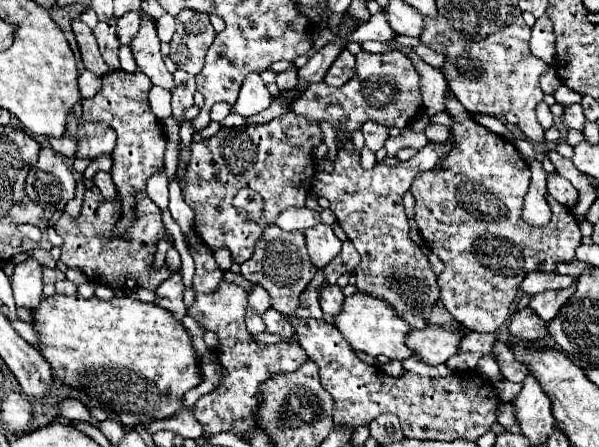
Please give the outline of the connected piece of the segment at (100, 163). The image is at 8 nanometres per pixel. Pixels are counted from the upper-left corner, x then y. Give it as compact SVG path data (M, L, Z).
M98 156L98 158L94 158L92 160L92 164L86 168L86 172L84 172L84 178L92 178L96 172L110 172L110 168L112 168L112 158L110 156Z

